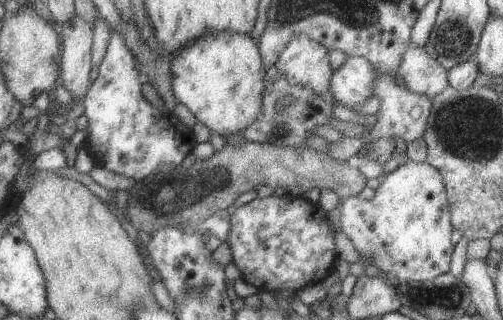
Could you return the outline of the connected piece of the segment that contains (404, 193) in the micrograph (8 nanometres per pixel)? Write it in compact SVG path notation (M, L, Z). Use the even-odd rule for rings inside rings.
M410 160L382 177L370 201L357 196L344 198L340 209L339 230L350 240L360 257L364 256L368 263L399 282L431 281L449 272L454 247L450 243L452 227L449 204L440 173L425 162Z

